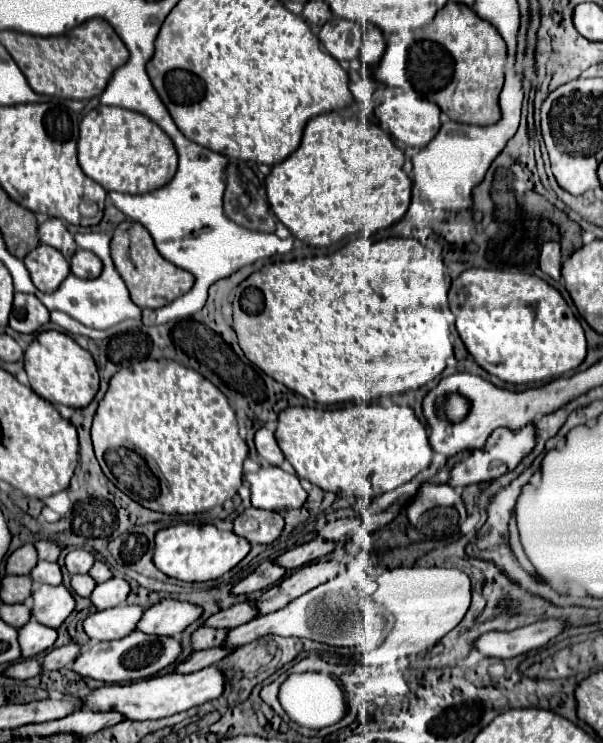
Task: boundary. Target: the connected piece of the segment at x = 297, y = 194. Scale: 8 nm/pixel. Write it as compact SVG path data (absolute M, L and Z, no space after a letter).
M337 112L321 114L307 122L299 148L287 160L273 166L265 180L267 200L275 216L291 230L291 234L309 246L331 246L351 234L371 236L373 232L399 222L409 208L411 180L403 172L403 162L403 150L393 144L383 128L343 118Z

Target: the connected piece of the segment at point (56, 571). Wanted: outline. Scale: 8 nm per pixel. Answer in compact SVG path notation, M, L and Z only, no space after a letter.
M39 562L33 572L31 572L31 578L33 578L33 584L39 586L39 584L61 584L63 582L63 574L61 574L61 566L57 562Z

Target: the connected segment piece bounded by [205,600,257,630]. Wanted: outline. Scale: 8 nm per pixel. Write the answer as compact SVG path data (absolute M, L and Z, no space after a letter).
M247 600L247 602L239 602L227 610L217 612L205 624L213 626L213 628L227 628L229 630L229 628L241 626L253 618L257 618L257 600Z

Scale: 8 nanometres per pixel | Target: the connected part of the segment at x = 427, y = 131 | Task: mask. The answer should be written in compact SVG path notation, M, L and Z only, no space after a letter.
M407 94L393 96L375 110L377 120L391 136L413 148L423 148L437 136L441 128L439 114L437 104Z

